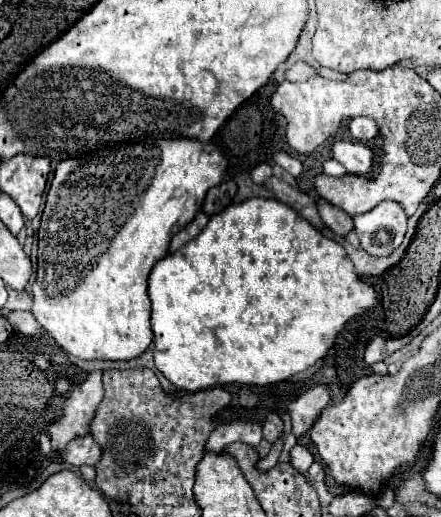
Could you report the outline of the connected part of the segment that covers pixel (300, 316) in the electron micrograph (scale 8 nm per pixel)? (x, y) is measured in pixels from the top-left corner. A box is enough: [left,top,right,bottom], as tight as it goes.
[149,198,377,392]

